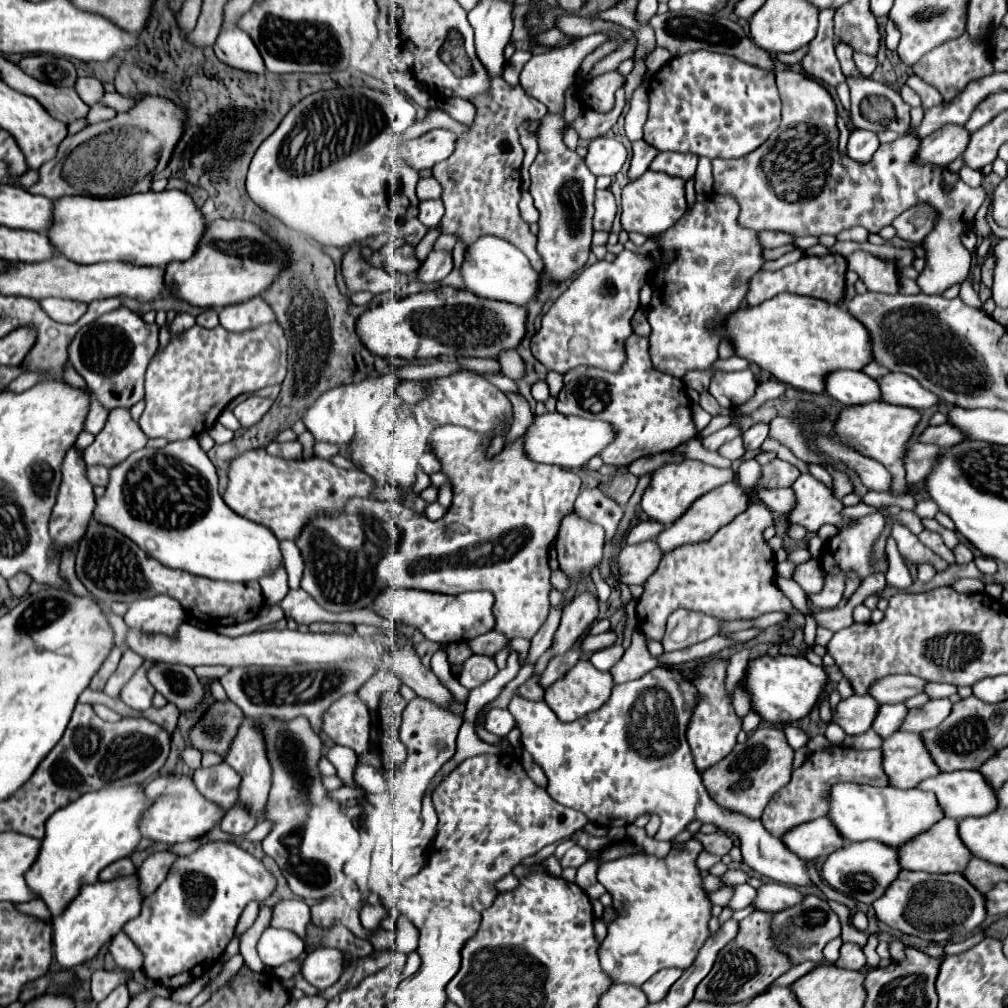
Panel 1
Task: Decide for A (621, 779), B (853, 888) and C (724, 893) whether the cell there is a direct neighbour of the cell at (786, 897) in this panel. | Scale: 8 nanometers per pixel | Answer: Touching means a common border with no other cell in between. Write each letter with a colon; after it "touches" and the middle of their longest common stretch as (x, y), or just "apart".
A: touches (782, 883)
B: apart
C: apart

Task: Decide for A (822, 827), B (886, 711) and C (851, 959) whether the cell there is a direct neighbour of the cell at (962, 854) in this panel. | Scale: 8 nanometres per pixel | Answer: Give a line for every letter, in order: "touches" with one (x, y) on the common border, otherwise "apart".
A: apart
B: apart
C: apart

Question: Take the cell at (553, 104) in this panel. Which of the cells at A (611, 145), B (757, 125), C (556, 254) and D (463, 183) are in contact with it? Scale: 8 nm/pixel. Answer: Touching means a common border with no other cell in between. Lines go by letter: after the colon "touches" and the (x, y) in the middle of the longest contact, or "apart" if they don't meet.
A: apart
B: apart
C: touches (555, 111)
D: touches (531, 94)

